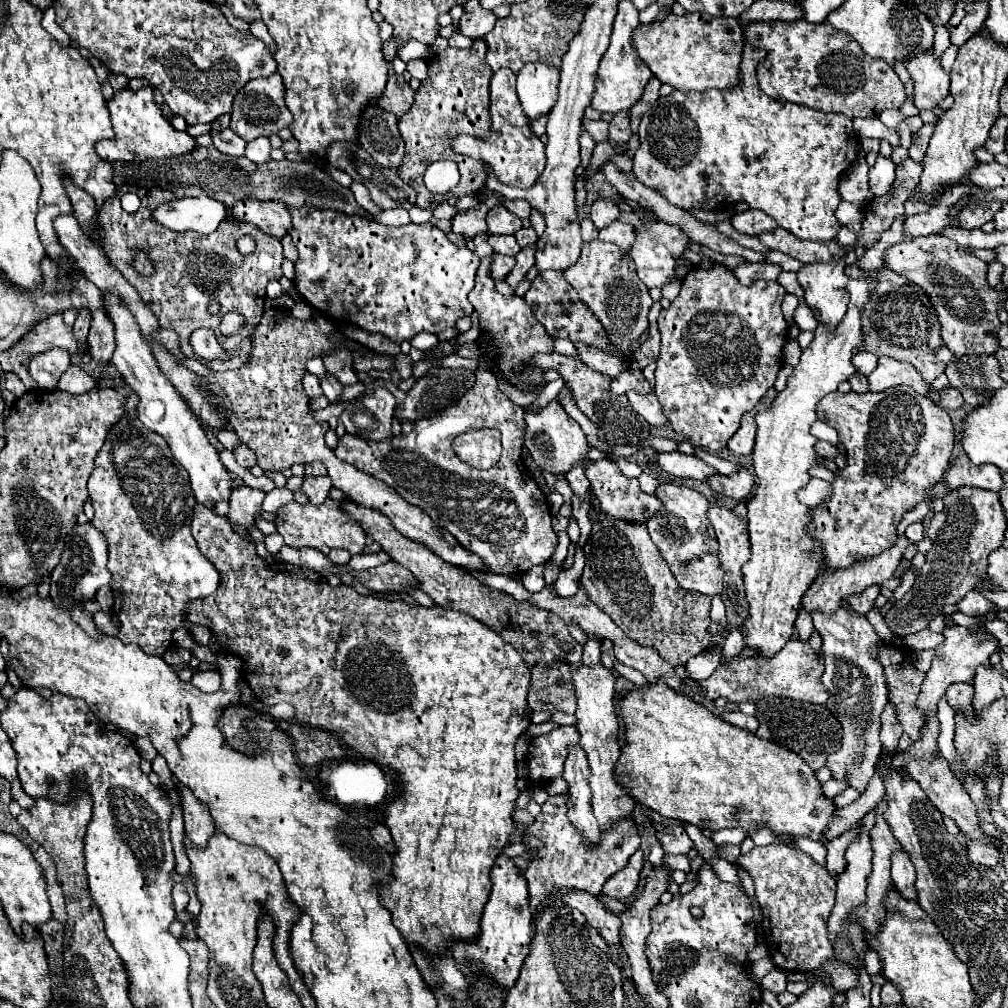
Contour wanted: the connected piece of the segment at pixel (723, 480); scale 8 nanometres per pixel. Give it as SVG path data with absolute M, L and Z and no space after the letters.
M741 466L741 470L737 470L737 474L713 474L713 478L709 478L709 486L719 492L719 494L725 494L729 498L735 498L735 500L745 500L753 488L753 474Z

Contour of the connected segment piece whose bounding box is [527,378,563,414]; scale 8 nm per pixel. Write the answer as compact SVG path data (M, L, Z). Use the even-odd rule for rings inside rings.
M561 378L549 382L549 384L543 388L543 392L537 396L537 400L535 400L533 404L529 404L527 408L529 408L533 414L541 412L543 408L547 408L547 406L557 398L557 394L561 392L561 388L563 388L563 380L561 380Z

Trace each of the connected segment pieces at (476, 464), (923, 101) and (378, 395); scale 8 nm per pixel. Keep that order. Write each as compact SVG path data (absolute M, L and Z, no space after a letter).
M469 430L453 440L455 454L477 470L487 470L501 456L501 434L497 430Z
M933 52L907 60L905 68L915 82L917 110L933 110L949 96L949 76L943 72L941 62L933 56Z
M379 388L373 396L357 400L341 414L341 422L347 434L381 442L391 438L395 398L389 390Z

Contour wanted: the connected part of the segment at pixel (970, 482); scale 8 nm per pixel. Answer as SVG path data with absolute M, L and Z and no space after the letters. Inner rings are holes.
M959 454L959 458L953 460L953 466L947 472L947 488L959 488L959 486L975 486L999 492L1005 484L1001 478L1001 470L993 464L973 464L967 454Z

